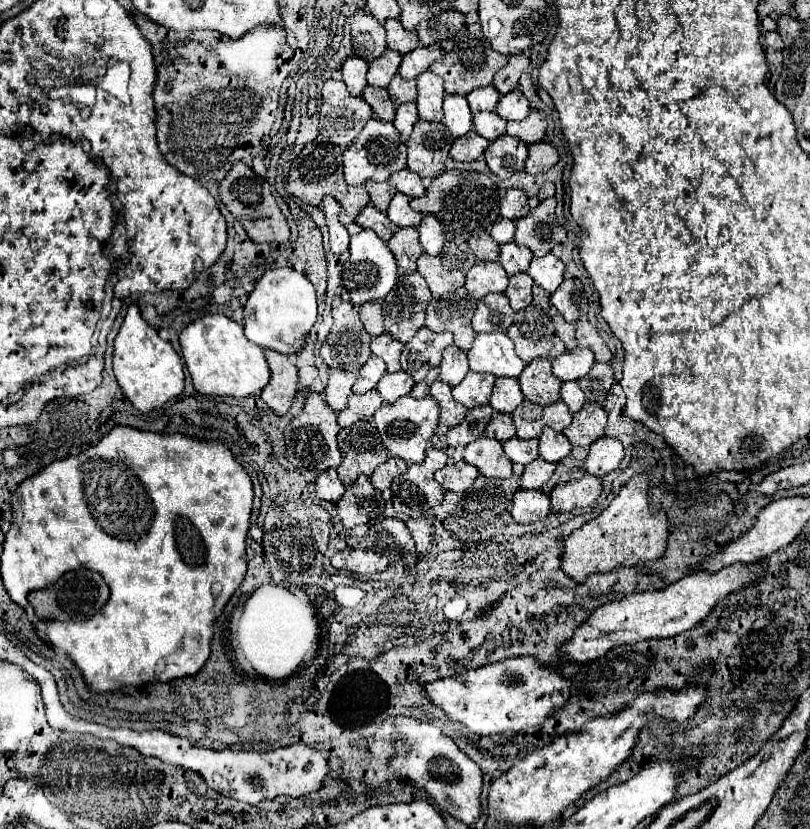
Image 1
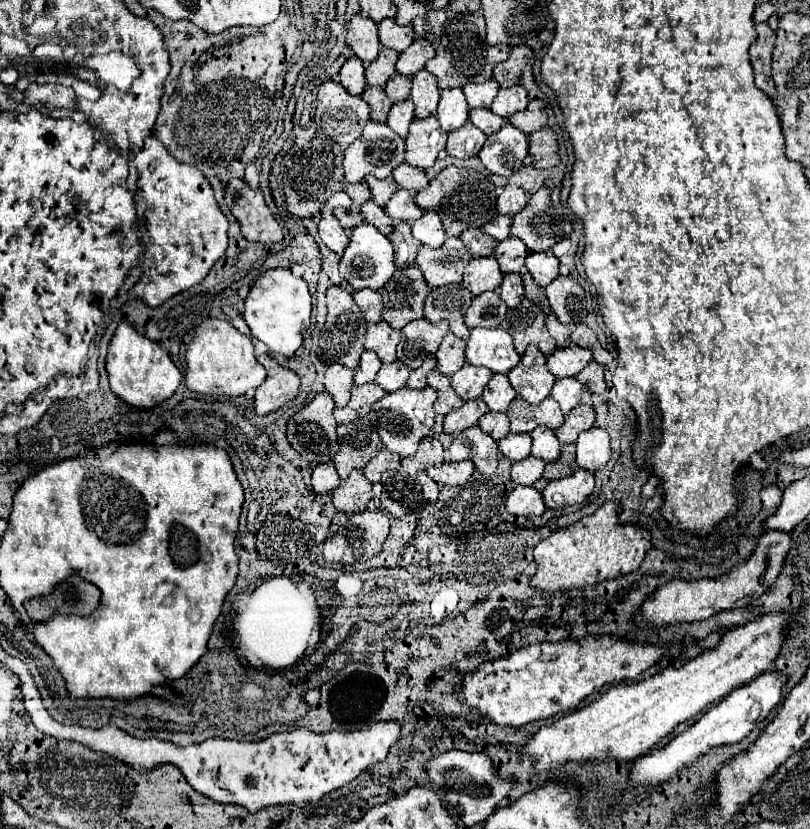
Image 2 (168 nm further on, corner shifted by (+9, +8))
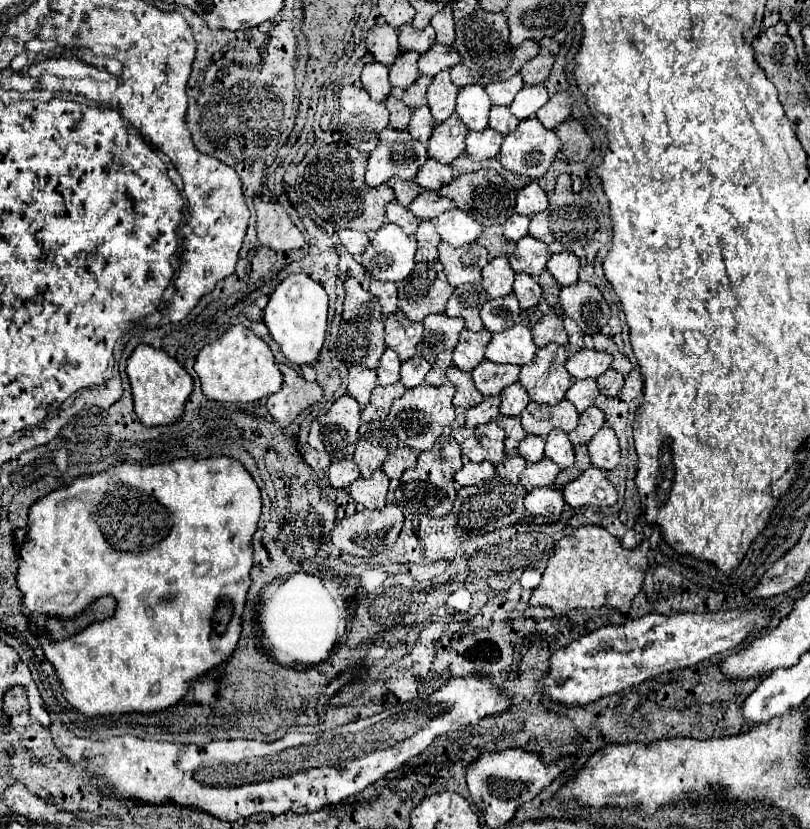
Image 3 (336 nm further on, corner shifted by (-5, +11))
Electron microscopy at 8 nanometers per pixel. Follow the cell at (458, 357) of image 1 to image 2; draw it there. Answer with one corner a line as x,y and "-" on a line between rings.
448,333
438,351
436,351
436,361
438,361
438,371
442,375
452,375
456,373
464,363
466,363
466,357
464,357
464,349
466,349
466,341
456,337
454,333

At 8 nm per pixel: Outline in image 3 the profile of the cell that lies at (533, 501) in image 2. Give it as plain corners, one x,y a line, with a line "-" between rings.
546,486
546,488
536,488
532,492
528,492
524,506
530,514
542,514
542,516
552,516
552,514
560,514
564,508
564,500
562,494
556,486

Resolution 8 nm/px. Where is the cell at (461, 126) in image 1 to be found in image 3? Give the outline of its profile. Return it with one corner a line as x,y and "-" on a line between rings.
464,86
458,92
456,114
470,130
488,128
488,112
492,104
482,86

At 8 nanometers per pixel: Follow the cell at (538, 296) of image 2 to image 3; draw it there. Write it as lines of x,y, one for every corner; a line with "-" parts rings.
544,270
544,274
540,274
538,276
538,284
540,284
540,288
542,288
542,298
554,308
554,306
558,306
558,292
560,292
560,284

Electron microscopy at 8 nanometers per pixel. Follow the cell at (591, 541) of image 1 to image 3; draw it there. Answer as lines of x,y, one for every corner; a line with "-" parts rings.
580,526
570,536
564,536
554,556
548,560
548,566
542,574
542,582
536,590
532,590
530,606
550,606
556,614
564,614
574,608
600,608
600,606
612,606
620,612
628,612
632,598
640,592
640,586
644,582
644,574
648,570
648,552
650,542
644,538
636,548
624,548
622,542
612,536
602,526

